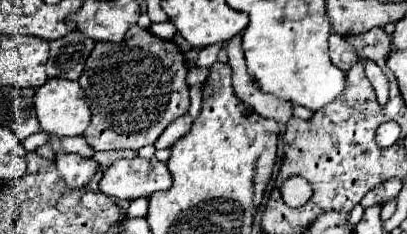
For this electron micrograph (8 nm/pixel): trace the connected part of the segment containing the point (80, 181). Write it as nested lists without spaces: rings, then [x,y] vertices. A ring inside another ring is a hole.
[[[60,146],[54,148],[54,152],[56,152],[58,172],[72,188],[86,186],[88,180],[92,180],[92,176],[98,172],[98,164],[94,160],[86,160],[78,154],[68,154]]]

